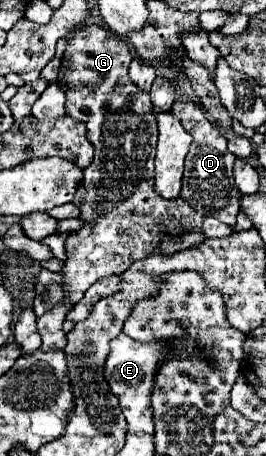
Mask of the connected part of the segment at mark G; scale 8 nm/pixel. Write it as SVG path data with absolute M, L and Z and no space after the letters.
M84 25L68 37L68 45L62 57L62 67L58 73L56 83L66 93L66 115L86 125L86 137L94 145L94 161L84 169L84 189L86 197L80 203L80 219L84 225L70 233L66 239L66 261L62 267L62 291L64 299L38 317L38 333L42 335L42 351L48 349L64 349L66 335L62 331L62 323L68 311L84 297L94 281L124 273L134 261L150 257L150 255L172 255L184 249L198 247L206 237L202 233L202 215L190 209L186 201L180 197L180 211L178 201L164 199L154 191L154 157L156 157L156 117L152 111L152 101L148 93L142 93L128 77L128 65L132 61L132 51L126 39L110 33L110 29L100 25Z

